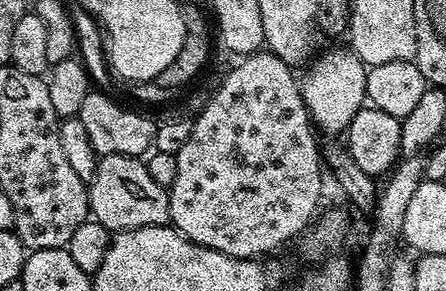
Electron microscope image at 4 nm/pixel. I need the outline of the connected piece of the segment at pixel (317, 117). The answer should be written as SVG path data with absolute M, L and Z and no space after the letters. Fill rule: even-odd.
M347 46L336 47L333 51L324 49L307 64L304 79L299 80L300 92L308 106L308 114L313 124L321 132L329 131L336 137L347 132L350 121L365 106L367 93L367 75L369 68ZM340 131L340 134L338 134Z

